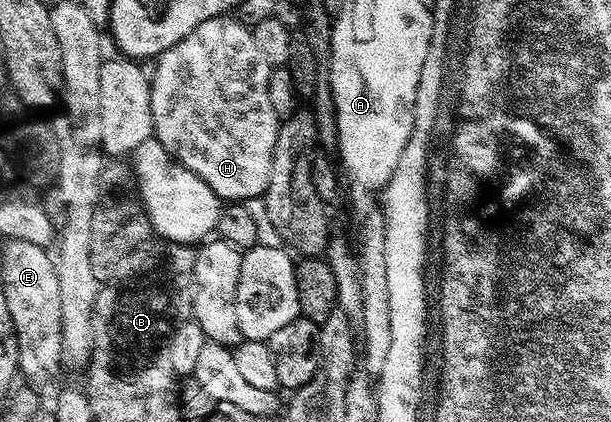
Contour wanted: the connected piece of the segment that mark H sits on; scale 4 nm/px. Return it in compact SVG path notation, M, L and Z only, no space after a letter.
M234 16L209 18L192 28L184 40L159 54L153 66L150 78L153 137L175 162L196 172L218 198L230 204L262 198L268 188L268 176L272 176L272 148L276 148L280 120L268 101L268 76L272 67L256 44L253 29Z

